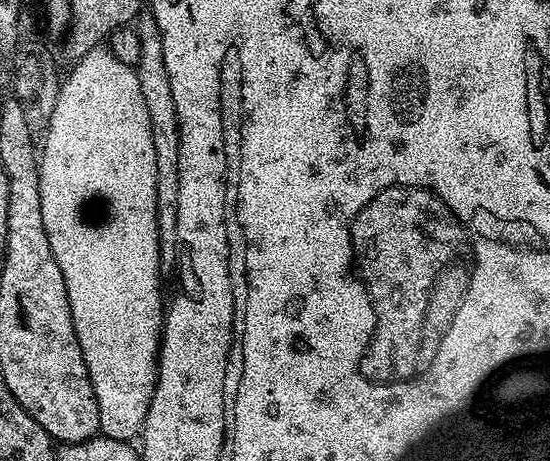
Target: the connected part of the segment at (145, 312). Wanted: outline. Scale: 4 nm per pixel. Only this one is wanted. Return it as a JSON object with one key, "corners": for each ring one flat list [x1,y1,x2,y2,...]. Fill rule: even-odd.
{"corners":[[99,45,87,53,82,59,77,60,73,64,74,72,67,78,63,78,61,83,66,92,64,98,59,99,58,106,48,111,50,117,50,128,46,131,46,144,41,144,40,147,40,166,38,176,40,177,40,213,44,213,44,233,48,233,48,245,52,245,52,257,56,257,56,265,60,265,60,273,64,273,64,285,68,289,68,305,72,309,72,325,76,329,76,337,80,341,80,353,84,353,84,365,88,365,88,373,92,381,92,389,96,393,96,405,100,413,99,432,107,439,115,439,121,443,130,443,137,440,142,433,142,426,148,417,148,405,152,401,152,393,154,392,154,382,158,380,158,348,162,341,162,328,164,326,164,299,162,303,162,278,164,272,162,262,160,261,160,241,158,240,158,226,156,225,156,149,152,149,152,129,148,121,148,109,144,105,144,97,140,94,140,81,138,80,137,70,133,66,130,67,122,59,117,59,110,51,105,51,105,46]]}

